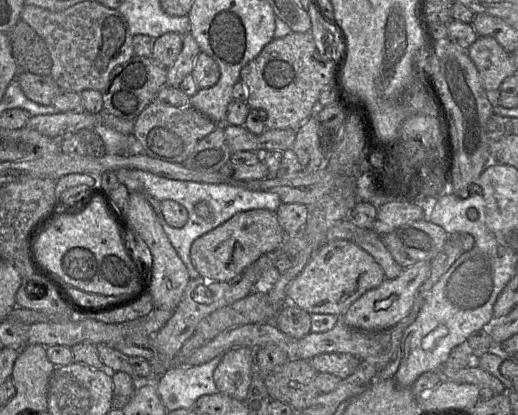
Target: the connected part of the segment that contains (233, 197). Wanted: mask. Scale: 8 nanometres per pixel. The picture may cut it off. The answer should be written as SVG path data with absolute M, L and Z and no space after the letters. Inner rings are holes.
M120 169L116 174L119 183L127 187L129 194L139 192L150 203L171 245L186 266L190 279L200 276L190 259L190 248L194 240L228 221L236 213L253 209L277 212L281 205L280 197L276 193L253 191L235 183L211 184L172 180L136 169ZM163 200L176 201L186 208L188 220L184 227L174 228L167 224L160 208L160 202Z

